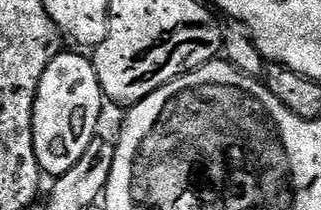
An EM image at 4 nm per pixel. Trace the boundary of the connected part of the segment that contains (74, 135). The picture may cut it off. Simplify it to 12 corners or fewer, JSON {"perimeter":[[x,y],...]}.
{"perimeter":[[86,53],[41,76],[33,148],[69,172],[97,136],[105,95]]}

